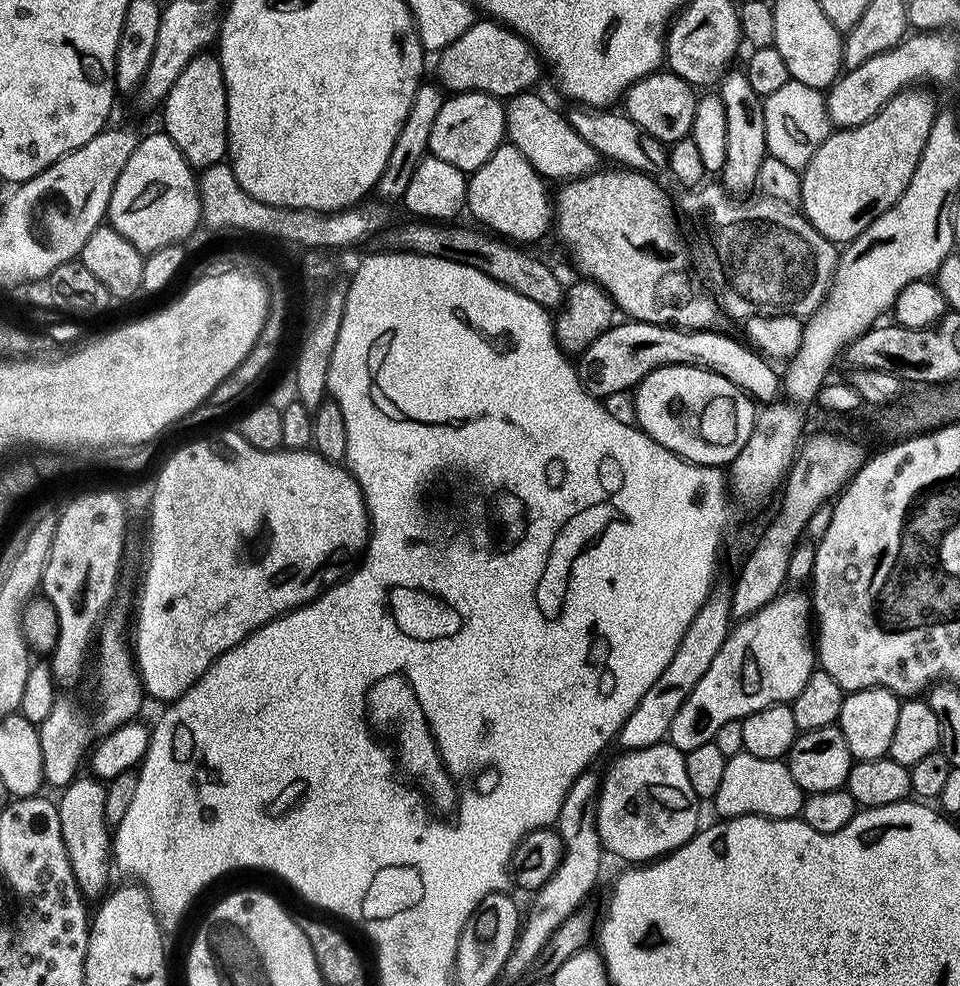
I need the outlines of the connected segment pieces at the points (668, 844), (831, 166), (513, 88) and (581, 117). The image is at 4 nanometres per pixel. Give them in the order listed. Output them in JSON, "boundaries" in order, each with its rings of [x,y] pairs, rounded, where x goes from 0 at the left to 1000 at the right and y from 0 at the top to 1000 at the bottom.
{"boundaries":[[[[689,753],[681,757],[673,757],[672,759],[660,759],[657,761],[650,761],[645,764],[647,767],[639,773],[633,779],[633,784],[627,787],[627,794],[623,799],[623,810],[621,812],[621,837],[625,846],[625,855],[630,861],[633,860],[642,868],[647,868],[648,871],[654,872],[650,874],[678,874],[686,872],[701,864],[703,860],[709,860],[717,855],[722,848],[725,847],[727,841],[730,839],[729,833],[729,818],[731,812],[729,808],[723,805],[723,797],[719,797],[719,789],[715,786],[715,773],[713,772],[713,764],[708,763],[698,753]]],[[[943,91],[938,93],[913,118],[898,124],[892,130],[877,130],[868,133],[856,144],[856,148],[844,160],[842,167],[835,172],[833,180],[833,207],[838,220],[856,237],[872,249],[882,248],[894,237],[910,225],[923,213],[933,210],[940,201],[956,164],[960,160],[960,152],[965,148],[965,140],[969,140],[969,128],[977,117],[977,109],[963,93]]],[[[511,18],[500,19],[457,54],[457,84],[471,95],[505,93],[507,97],[532,99],[551,92],[565,70],[565,62],[557,49],[532,28]]],[[[608,108],[597,110],[600,111],[591,115],[592,125],[603,138],[610,140],[613,147],[621,153],[622,159],[629,161],[630,158],[642,165],[639,167],[672,176],[684,176],[688,173],[691,175],[695,171],[697,151],[685,140],[673,136],[673,132],[669,132],[669,128],[665,128],[665,124],[660,124],[649,113],[614,112]]]]}

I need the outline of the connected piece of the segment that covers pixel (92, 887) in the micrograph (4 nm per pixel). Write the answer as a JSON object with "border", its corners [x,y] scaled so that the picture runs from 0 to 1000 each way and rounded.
{"border":[[[81,787],[64,802],[59,812],[65,852],[73,870],[74,880],[78,883],[79,897],[82,898],[89,912],[103,912],[114,900],[117,883],[116,845],[109,830],[109,805],[111,798],[96,787]]]}

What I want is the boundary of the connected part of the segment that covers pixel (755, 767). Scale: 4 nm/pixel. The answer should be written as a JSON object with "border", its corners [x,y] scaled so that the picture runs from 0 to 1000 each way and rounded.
{"border":[[[774,762],[758,768],[744,816],[750,830],[797,828],[800,832],[824,832],[836,825],[839,806],[817,771],[785,769],[785,765]]]}

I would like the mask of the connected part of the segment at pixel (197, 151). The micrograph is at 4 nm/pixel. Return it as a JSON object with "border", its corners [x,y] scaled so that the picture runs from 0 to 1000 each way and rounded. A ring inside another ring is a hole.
{"border":[[[209,56],[207,58],[207,60],[199,61],[198,64],[194,68],[192,68],[192,70],[190,71],[190,75],[185,75],[185,79],[183,80],[183,84],[184,85],[182,85],[181,87],[177,87],[177,91],[175,92],[174,97],[172,97],[171,100],[170,100],[170,102],[169,102],[169,110],[172,110],[172,114],[171,114],[171,126],[169,126],[169,132],[170,132],[171,135],[173,135],[173,137],[175,137],[175,139],[178,140],[178,142],[181,144],[181,148],[185,148],[185,152],[192,157],[193,162],[195,162],[196,165],[200,167],[201,171],[204,171],[204,172],[211,172],[214,170],[219,169],[219,167],[221,167],[221,166],[230,165],[230,163],[232,163],[234,161],[234,158],[235,158],[235,155],[236,155],[236,152],[238,152],[238,96],[235,95],[235,91],[233,90],[233,77],[231,76],[231,74],[226,69],[227,61],[226,61],[226,58],[224,56],[221,56],[221,57],[213,57],[213,58],[211,57],[213,56]],[[216,81],[217,81],[218,87],[221,88],[223,92],[225,92],[225,101],[224,101],[223,98],[221,98],[221,93],[217,89],[210,90],[208,94],[196,93],[196,94],[193,95],[193,97],[188,97],[188,92],[190,91],[189,87],[191,87],[191,85],[193,85],[193,87],[196,88],[196,89],[208,89],[208,88],[211,87],[213,84],[216,83]]]}

